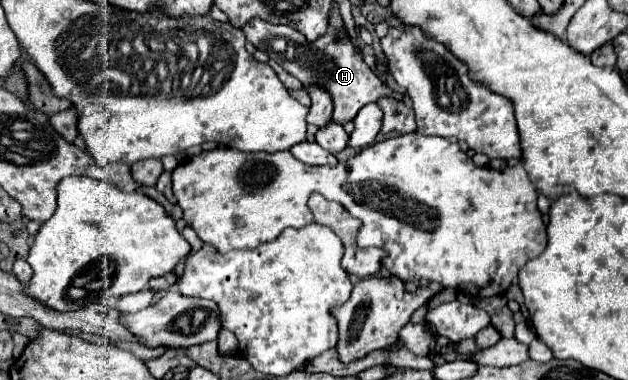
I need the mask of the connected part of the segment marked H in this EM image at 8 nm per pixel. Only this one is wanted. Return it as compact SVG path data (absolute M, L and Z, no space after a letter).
M259 17L251 19L245 27L241 27L247 41L253 43L259 51L267 53L273 61L277 61L281 67L285 67L293 77L297 77L305 87L309 85L321 85L325 87L333 97L333 119L337 123L353 121L359 109L367 103L375 103L379 97L391 95L397 100L402 100L403 95L393 91L389 85L385 85L363 61L363 55L355 51L351 39L345 33L335 33L331 27L327 29L325 37L317 39L315 43L309 43L301 33L297 33L293 27L285 25L273 25Z

